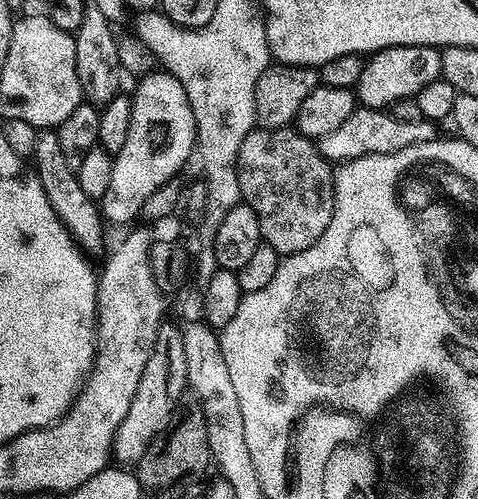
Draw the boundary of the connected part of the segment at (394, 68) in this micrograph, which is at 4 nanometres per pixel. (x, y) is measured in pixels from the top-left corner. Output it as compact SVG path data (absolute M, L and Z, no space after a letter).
M389 46L366 58L364 72L356 87L359 103L373 110L384 110L396 100L417 98L420 88L442 77L442 50L436 46Z

